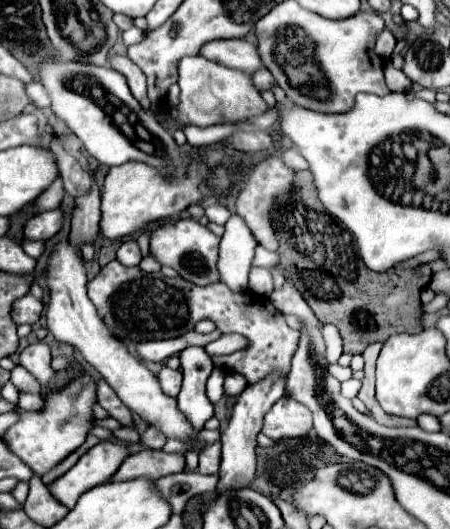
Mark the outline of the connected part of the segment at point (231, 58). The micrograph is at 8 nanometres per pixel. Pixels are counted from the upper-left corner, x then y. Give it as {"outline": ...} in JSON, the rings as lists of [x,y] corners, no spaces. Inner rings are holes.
{"outline":[[[212,40],[206,46],[202,46],[200,56],[224,64],[228,68],[242,70],[246,74],[254,74],[260,66],[262,60],[258,56],[258,48],[248,42],[248,40]]]}

